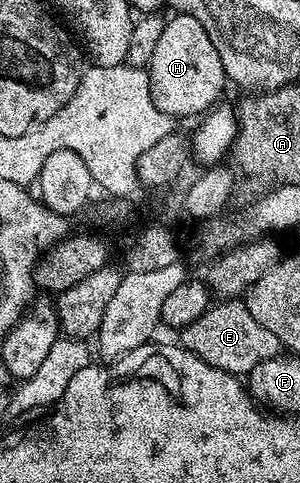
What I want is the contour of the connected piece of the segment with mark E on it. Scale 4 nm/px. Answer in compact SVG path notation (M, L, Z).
M225 299L220 303L210 304L207 312L199 315L195 323L180 330L179 344L188 353L194 353L203 363L215 367L219 371L227 371L234 375L247 375L259 363L278 356L283 346L255 315L246 307L244 300Z

